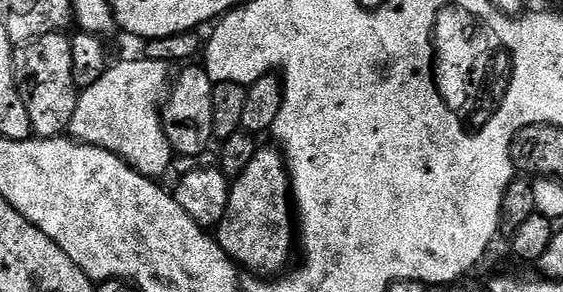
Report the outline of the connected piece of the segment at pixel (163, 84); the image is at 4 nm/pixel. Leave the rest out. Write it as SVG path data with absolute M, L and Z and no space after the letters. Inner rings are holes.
M137 56L129 62L113 61L107 72L94 84L90 84L90 88L79 91L74 108L74 120L70 120L68 134L85 146L100 146L103 150L109 150L119 156L123 162L133 166L142 176L153 180L163 179L163 174L171 168L172 162L168 159L170 147L164 131L162 103L169 93L170 79L173 74L173 67L162 60Z

